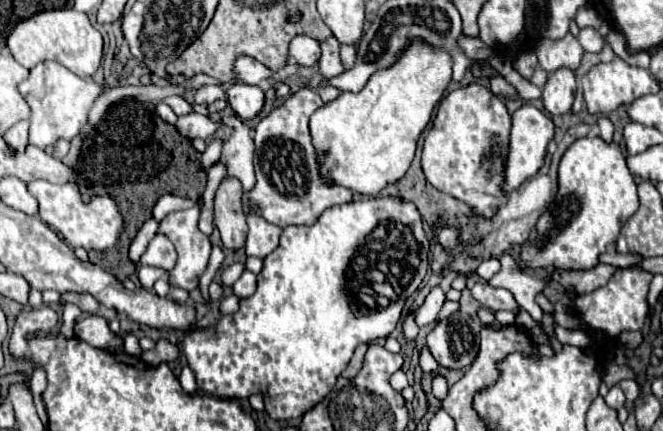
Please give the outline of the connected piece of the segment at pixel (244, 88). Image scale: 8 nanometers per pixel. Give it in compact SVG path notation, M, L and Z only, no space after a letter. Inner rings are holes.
M236 81L226 89L226 95L228 95L228 103L232 105L234 113L242 121L256 117L264 107L264 91L254 85L246 85L246 83Z

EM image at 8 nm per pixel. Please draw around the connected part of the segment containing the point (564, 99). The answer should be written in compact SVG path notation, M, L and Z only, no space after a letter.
M556 69L548 75L546 85L542 87L544 109L552 115L564 115L570 111L576 95L576 77L570 69Z

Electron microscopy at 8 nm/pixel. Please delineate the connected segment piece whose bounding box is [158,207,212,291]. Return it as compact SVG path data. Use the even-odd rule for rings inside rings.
M192 207L192 209L186 209L186 211L176 211L176 213L170 213L166 215L162 221L160 221L160 229L158 233L170 237L170 241L176 245L176 251L178 251L178 261L174 265L174 269L170 271L170 277L168 277L168 283L174 285L174 287L180 287L184 291L192 291L198 287L198 279L200 275L206 271L208 267L208 259L210 259L210 239L198 229L198 215L200 215L200 209L198 207Z

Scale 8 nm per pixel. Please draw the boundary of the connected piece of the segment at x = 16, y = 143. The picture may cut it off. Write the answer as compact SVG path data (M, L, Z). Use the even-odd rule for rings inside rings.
M20 121L14 127L10 127L4 133L4 141L10 145L10 149L22 153L22 149L26 149L28 145L28 121Z

